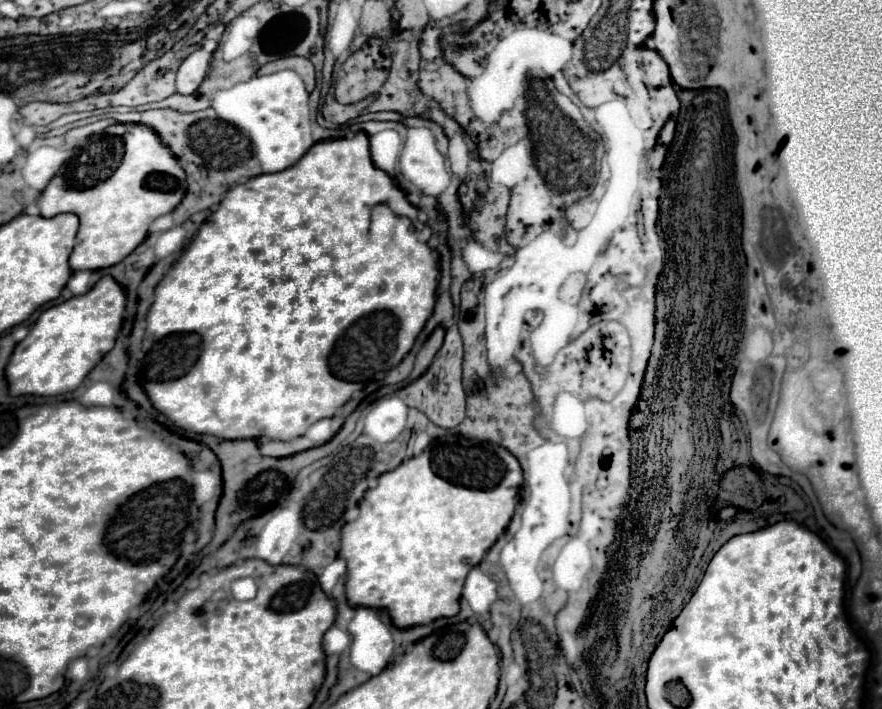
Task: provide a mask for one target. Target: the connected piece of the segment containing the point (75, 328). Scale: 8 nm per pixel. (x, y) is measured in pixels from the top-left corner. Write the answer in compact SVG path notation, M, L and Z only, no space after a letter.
M103 276L87 294L73 296L63 304L47 308L25 340L15 346L11 360L5 368L9 392L55 396L73 392L83 378L113 350L121 330L125 312L125 288L113 278Z

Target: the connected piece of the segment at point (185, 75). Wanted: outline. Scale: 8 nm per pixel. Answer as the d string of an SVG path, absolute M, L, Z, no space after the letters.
M197 50L191 56L187 56L177 72L177 92L193 94L207 76L209 62L211 62L211 54L205 50Z

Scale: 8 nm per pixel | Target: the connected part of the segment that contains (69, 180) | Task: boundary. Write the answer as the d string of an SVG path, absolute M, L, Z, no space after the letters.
M113 124L79 146L79 152L43 190L39 210L45 218L61 212L79 216L81 226L69 264L75 272L97 270L129 256L147 238L151 222L173 212L185 192L185 170L177 156L161 144L157 132L143 124Z

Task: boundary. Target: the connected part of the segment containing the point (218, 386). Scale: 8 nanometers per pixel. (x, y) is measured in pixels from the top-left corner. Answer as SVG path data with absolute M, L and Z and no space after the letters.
M357 132L353 138L317 142L295 166L275 174L261 174L249 178L245 184L233 186L211 218L201 224L199 234L181 260L155 288L155 302L147 314L147 338L143 342L149 364L141 376L149 400L179 428L195 434L213 434L223 440L259 436L291 440L303 436L317 420L335 416L337 408L341 408L353 392L365 388L365 384L373 380L375 370L387 372L407 356L417 334L433 314L441 270L429 244L419 240L419 230L423 230L423 226L425 224L419 222L419 208L407 200L407 194L397 188L387 172L373 164L365 132Z

